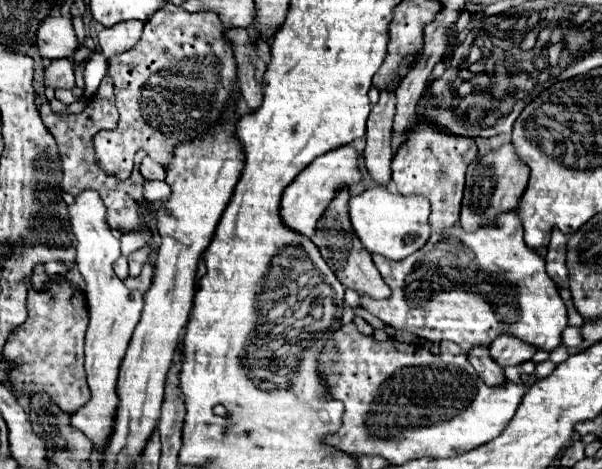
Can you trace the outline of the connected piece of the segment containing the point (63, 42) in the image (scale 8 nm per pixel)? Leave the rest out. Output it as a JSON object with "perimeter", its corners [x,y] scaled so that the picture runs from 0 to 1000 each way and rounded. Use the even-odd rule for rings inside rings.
{"perimeter":[[[81,34],[61,60],[61,107],[71,124],[115,124],[128,102],[128,81],[115,38]]]}

